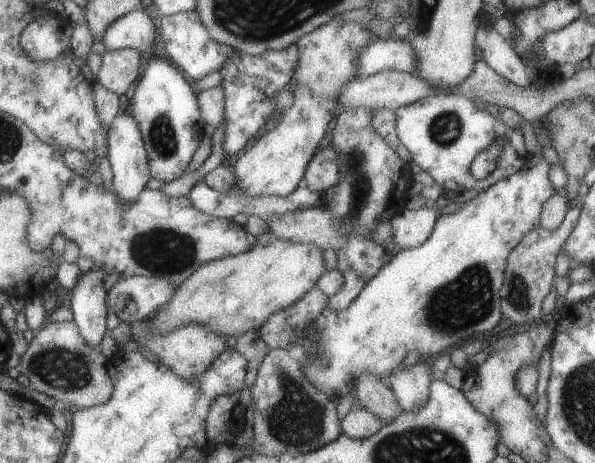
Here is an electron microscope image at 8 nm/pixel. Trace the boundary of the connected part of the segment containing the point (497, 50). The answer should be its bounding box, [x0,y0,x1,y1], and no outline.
[475,24,533,87]

